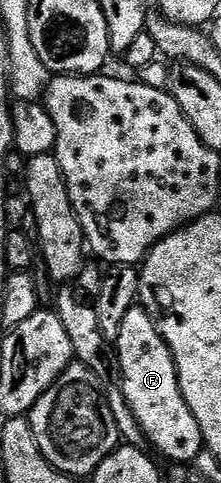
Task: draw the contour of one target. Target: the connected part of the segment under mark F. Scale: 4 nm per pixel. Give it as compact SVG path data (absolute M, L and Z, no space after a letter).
M141 306L127 310L123 326L119 326L115 351L117 361L121 363L121 392L145 432L152 451L162 452L167 459L173 460L169 462L181 466L196 461L203 450L201 427L181 393L173 355L165 345L154 317L152 320Z

